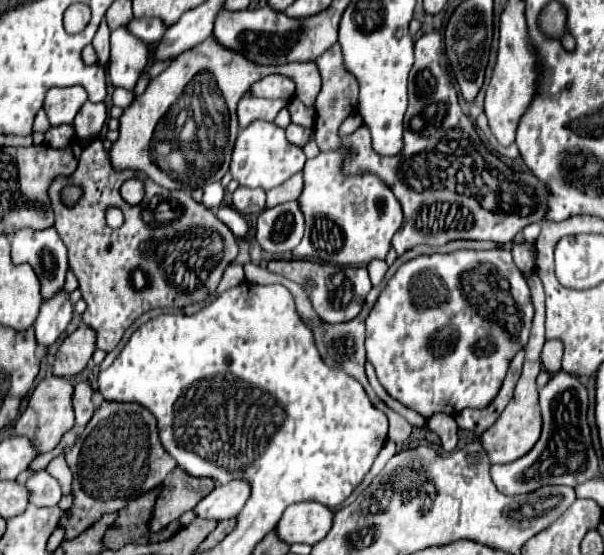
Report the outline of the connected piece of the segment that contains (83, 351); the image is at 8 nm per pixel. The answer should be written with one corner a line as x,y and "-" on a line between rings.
85,323
79,325
59,347
55,355
55,365
53,373
59,377
73,377
79,371
83,371
93,357
95,351
95,341
97,333
93,327
87,327

